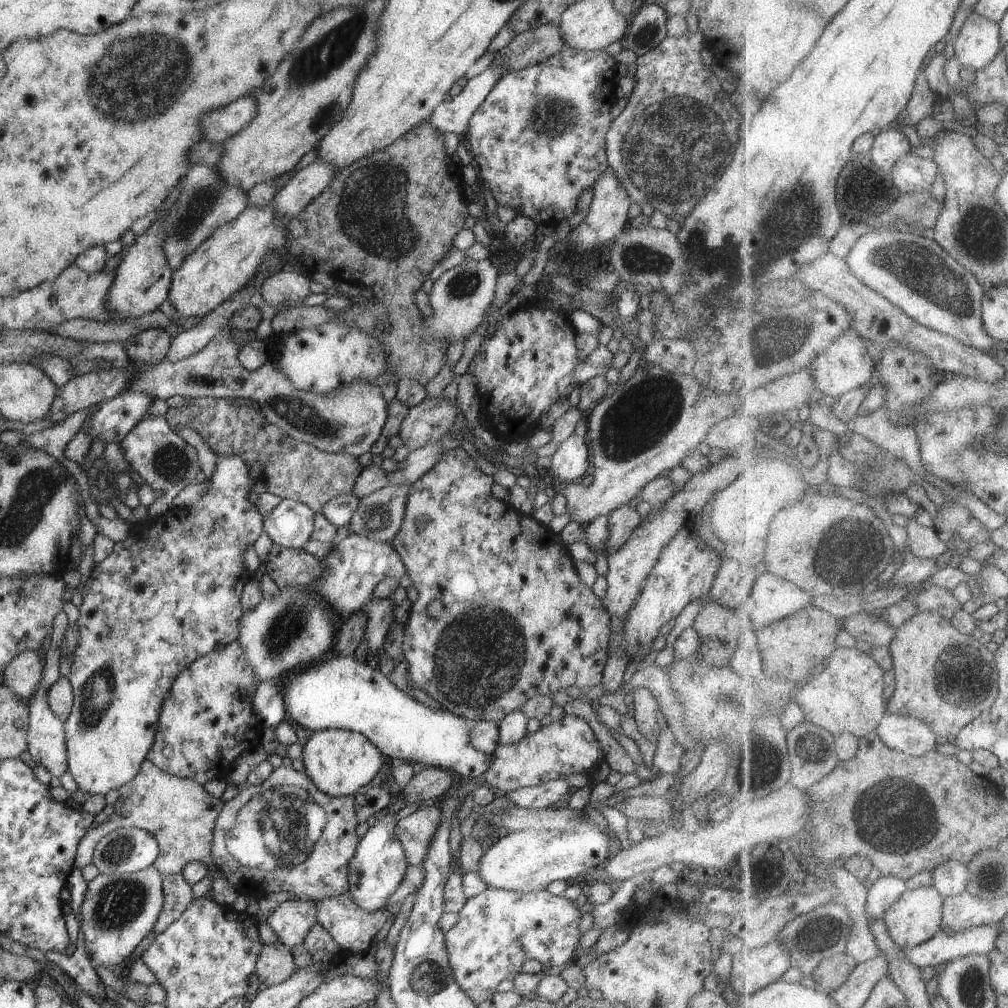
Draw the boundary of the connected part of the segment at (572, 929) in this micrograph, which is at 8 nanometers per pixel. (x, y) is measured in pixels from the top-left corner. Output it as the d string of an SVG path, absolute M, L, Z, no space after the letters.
M490 887L468 899L458 913L458 922L444 933L452 974L466 996L478 1006L490 1000L496 993L496 986L503 980L513 981L526 960L538 960L547 969L570 962L582 935L578 930L582 914L572 902L564 895L553 895L547 890L521 893Z

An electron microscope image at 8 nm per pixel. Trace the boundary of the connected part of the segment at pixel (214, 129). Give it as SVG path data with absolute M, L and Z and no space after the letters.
M238 98L228 106L222 106L218 110L210 110L202 116L200 120L200 130L202 130L203 138L211 143L223 143L228 137L238 134L257 113L257 102L252 98Z

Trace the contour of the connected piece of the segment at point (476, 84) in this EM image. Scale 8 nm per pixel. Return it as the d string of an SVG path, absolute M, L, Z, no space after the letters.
M491 64L478 76L467 80L464 89L452 100L442 101L430 115L428 122L442 134L466 134L470 119L480 103L488 96L498 79L504 75L503 67Z

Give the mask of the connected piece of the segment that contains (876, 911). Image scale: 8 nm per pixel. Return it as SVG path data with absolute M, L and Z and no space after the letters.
M884 875L875 882L869 892L867 909L872 917L885 918L888 909L908 890L908 884L896 875Z

